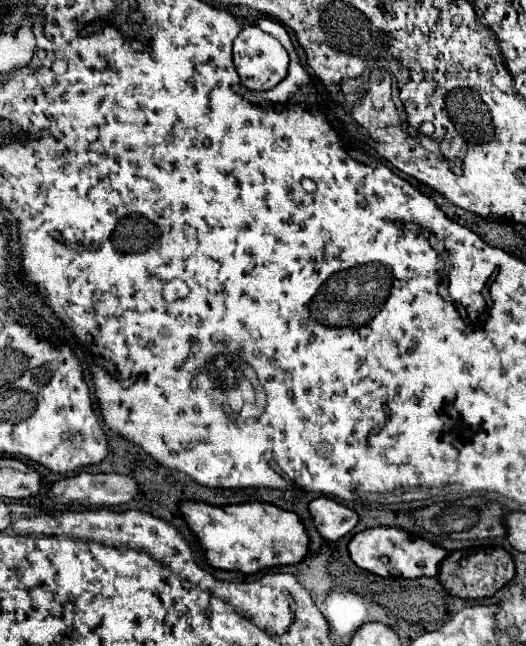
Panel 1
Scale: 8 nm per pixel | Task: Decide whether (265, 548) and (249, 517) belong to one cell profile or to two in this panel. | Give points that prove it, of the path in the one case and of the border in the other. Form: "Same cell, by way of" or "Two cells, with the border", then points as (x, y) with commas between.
Same cell, by way of (266, 542)

